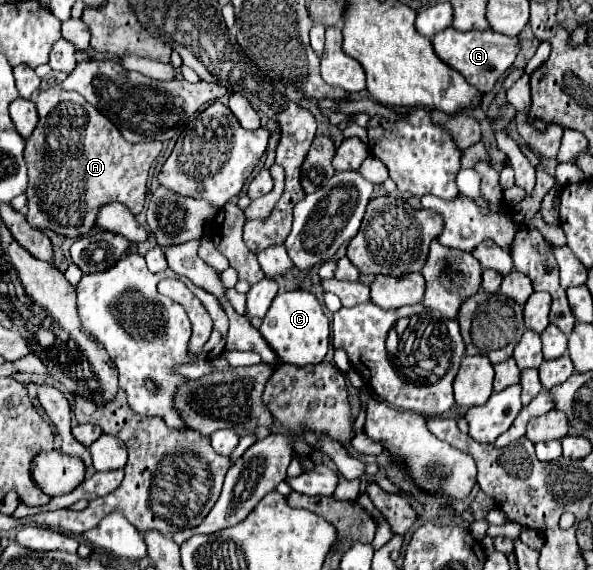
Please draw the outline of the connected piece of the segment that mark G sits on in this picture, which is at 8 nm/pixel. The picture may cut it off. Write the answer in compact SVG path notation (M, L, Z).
M445 28L445 30L437 32L431 38L431 42L433 42L435 54L441 58L441 62L445 62L453 70L461 72L461 76L465 76L465 80L471 86L475 86L481 94L487 94L493 90L497 80L507 72L507 68L515 62L517 54L521 50L519 36L505 36L505 34L499 34L493 30L459 32L455 28Z

